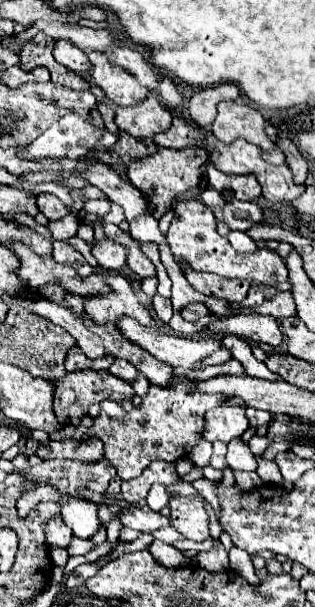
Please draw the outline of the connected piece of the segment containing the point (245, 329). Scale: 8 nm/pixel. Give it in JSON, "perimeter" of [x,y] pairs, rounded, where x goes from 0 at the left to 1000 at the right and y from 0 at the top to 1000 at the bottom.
{"perimeter":[[[749,517],[724,527],[686,527],[660,537],[660,547],[673,547],[686,557],[737,550],[800,563],[844,563],[857,570],[889,570],[902,560],[883,527],[832,517]]]}

